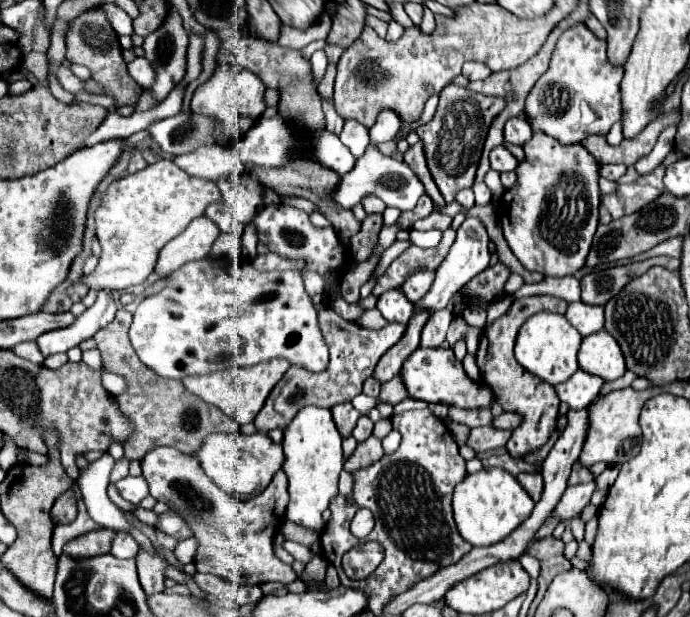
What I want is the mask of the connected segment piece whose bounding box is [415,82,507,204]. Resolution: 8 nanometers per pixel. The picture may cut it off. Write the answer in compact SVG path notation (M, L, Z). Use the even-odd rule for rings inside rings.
M451 82L439 94L439 106L435 116L415 130L425 144L429 170L447 204L455 200L455 194L459 190L473 186L487 130L493 118L499 116L505 106L507 102L501 96L485 96Z

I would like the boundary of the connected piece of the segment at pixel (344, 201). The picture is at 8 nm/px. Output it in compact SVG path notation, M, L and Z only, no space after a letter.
M373 146L367 148L365 156L361 156L355 164L355 168L347 174L341 176L341 184L339 188L333 192L333 198L343 206L343 208L351 208L353 204L361 202L367 194L375 194L379 196L387 206L395 206L399 210L413 210L417 200L425 194L425 188L421 184L421 180L417 178L417 174L401 160L389 158L377 152Z

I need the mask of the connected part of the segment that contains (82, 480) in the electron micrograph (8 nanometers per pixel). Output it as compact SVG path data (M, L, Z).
M105 452L97 462L89 464L89 470L83 470L79 476L79 486L83 492L83 500L87 506L89 516L111 530L129 530L135 540L143 538L143 532L139 528L133 528L125 516L123 510L119 510L107 496L107 486L109 486L109 472L113 468L115 460L109 452Z

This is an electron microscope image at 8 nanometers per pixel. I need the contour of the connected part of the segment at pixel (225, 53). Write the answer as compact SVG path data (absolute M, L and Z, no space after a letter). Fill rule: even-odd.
M241 26L239 32L225 42L221 42L221 48L217 52L217 62L229 62L229 64L239 64L253 74L261 78L261 82L267 88L277 88L279 90L279 106L277 112L281 116L293 116L301 112L305 116L305 124L309 128L325 128L325 114L321 108L321 96L315 86L315 76L311 62L303 58L301 50L293 48L283 48L279 42L267 42L259 36L255 36L247 26Z

